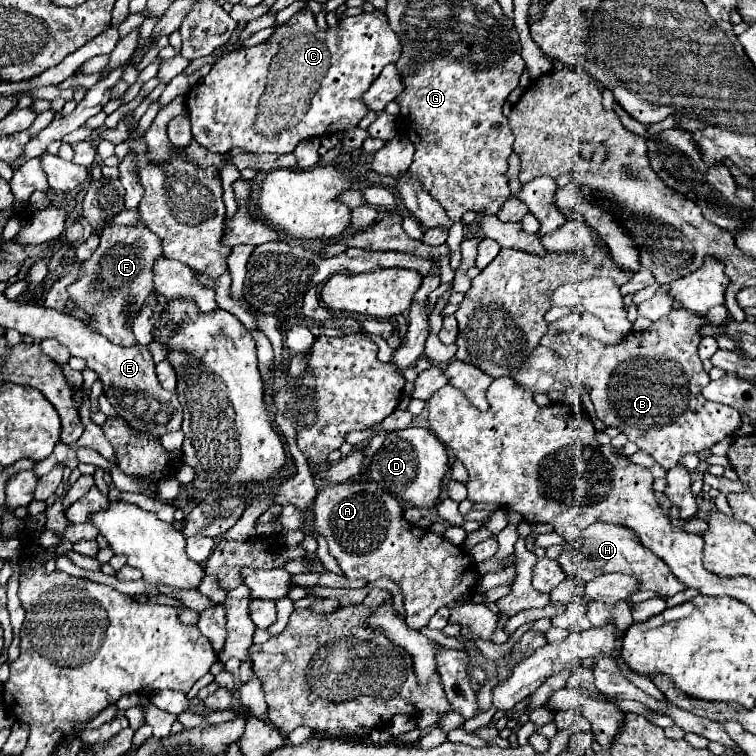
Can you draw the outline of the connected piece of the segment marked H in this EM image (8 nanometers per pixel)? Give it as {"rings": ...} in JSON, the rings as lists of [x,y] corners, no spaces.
{"rings":[[[597,522],[589,528],[585,528],[575,542],[565,544],[557,562],[561,564],[561,568],[565,570],[567,576],[579,578],[579,580],[591,580],[601,572],[605,572],[605,574],[607,572],[621,572],[621,574],[633,576],[641,584],[639,590],[651,590],[651,592],[665,596],[665,598],[685,590],[685,584],[681,584],[673,576],[671,568],[655,552],[645,548],[633,530],[619,526],[619,524]]]}

